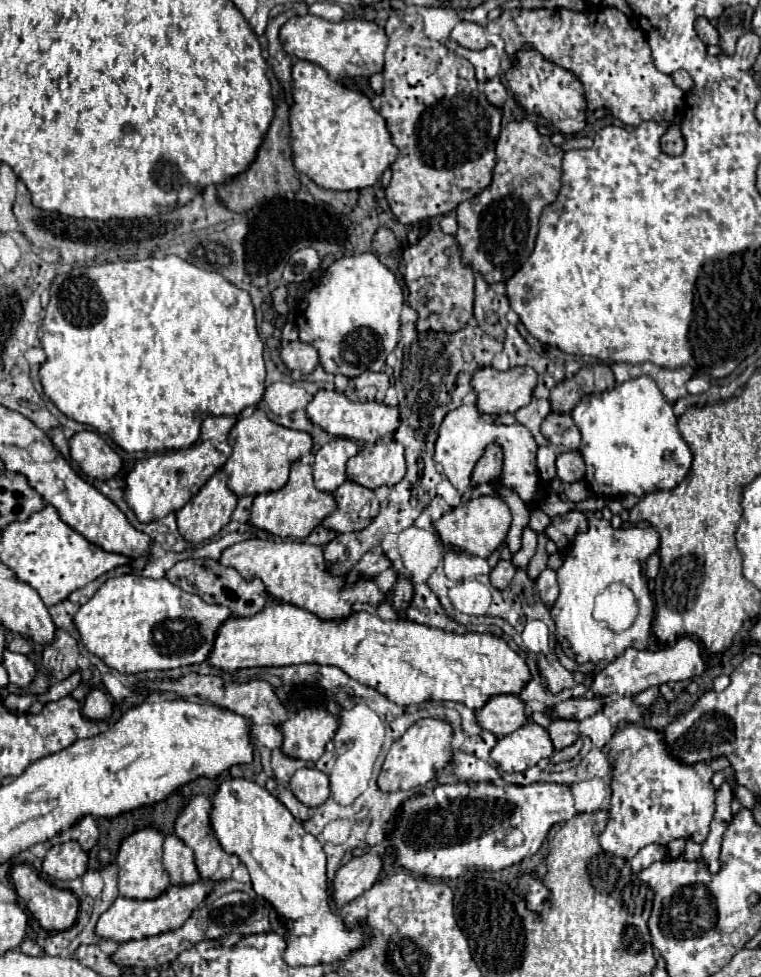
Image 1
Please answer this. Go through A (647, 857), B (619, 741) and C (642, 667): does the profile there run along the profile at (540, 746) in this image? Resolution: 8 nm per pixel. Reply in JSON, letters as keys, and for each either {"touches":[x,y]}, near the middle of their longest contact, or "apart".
{"A":"apart","B":"apart","C":"apart"}

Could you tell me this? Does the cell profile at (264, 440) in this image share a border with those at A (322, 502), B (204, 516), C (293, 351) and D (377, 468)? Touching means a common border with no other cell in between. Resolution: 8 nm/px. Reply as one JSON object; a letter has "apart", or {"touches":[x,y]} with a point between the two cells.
{"A":{"touches":[284,483]},"B":{"touches":[227,482]},"C":"apart","D":"apart"}

